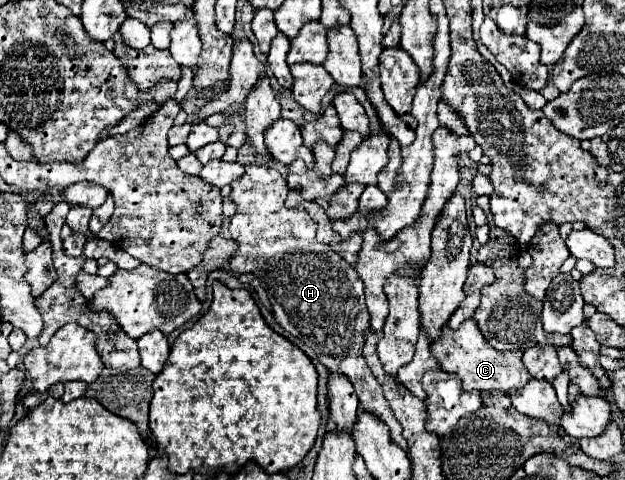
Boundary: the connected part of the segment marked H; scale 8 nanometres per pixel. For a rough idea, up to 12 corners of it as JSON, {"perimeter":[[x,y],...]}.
{"perimeter":[[247,165],[229,259],[255,273],[277,323],[353,383],[361,409],[401,425],[363,357],[357,271],[285,207],[277,169]]}

